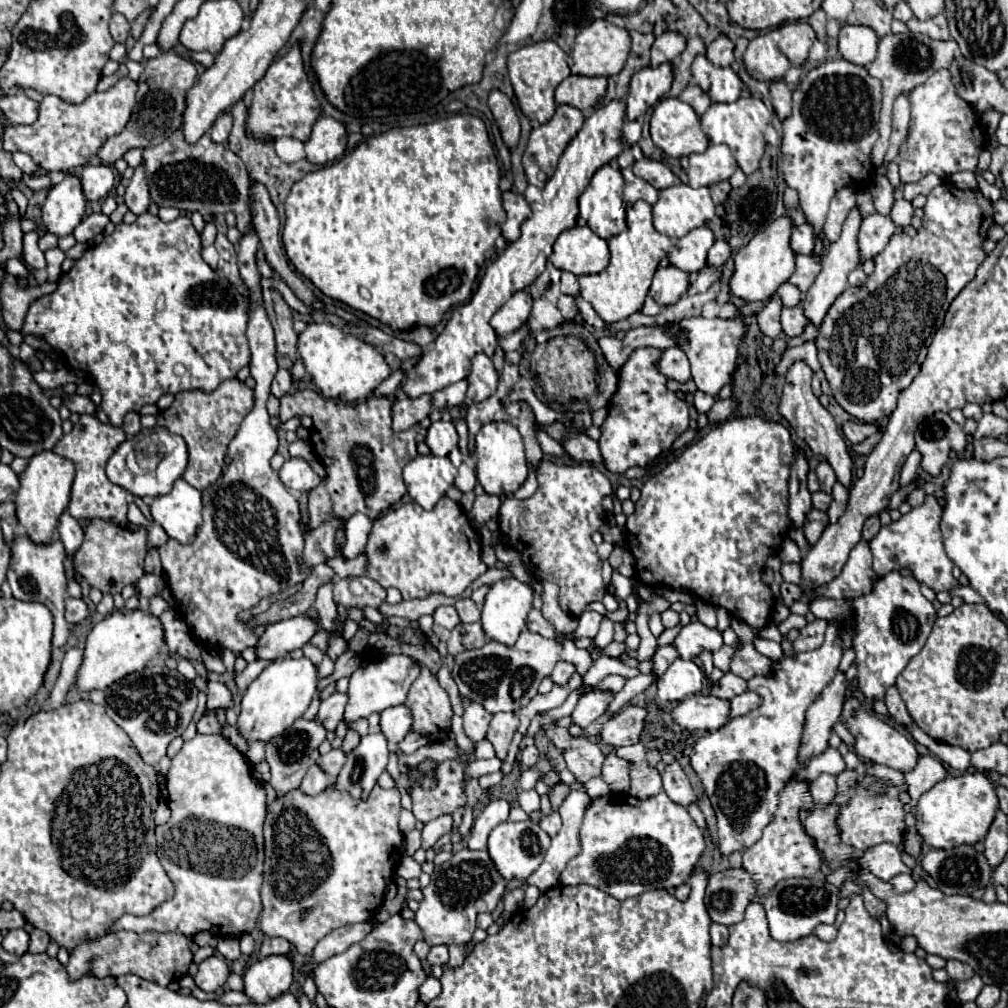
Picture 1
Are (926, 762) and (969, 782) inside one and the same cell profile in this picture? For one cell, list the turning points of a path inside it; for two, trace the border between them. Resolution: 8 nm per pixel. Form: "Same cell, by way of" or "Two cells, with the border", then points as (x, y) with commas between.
Two cells, with the border (916, 816), (920, 797), (926, 791), (932, 789), (938, 781), (945, 779), (950, 772)

